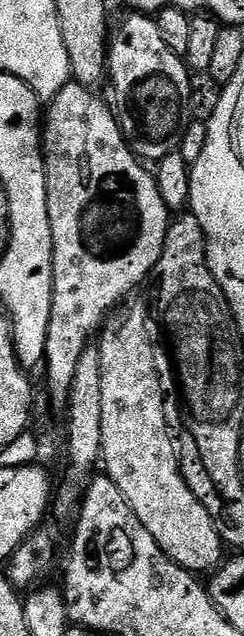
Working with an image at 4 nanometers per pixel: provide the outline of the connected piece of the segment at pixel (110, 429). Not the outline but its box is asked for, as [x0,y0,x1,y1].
[97,301,225,575]

